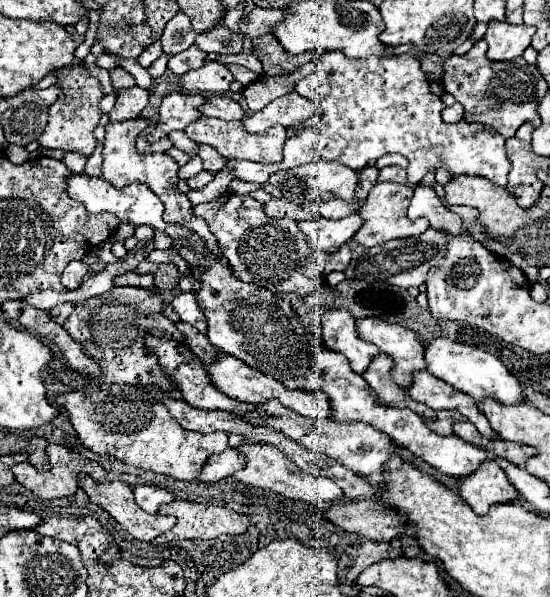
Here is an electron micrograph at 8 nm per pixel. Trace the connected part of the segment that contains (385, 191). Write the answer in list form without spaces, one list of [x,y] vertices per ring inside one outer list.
[[[377,182],[377,186],[369,192],[367,200],[361,204],[359,208],[359,216],[365,220],[363,226],[357,230],[355,234],[355,242],[371,248],[389,240],[397,240],[397,238],[415,238],[419,234],[423,234],[429,228],[429,222],[425,218],[417,218],[417,220],[409,220],[407,218],[407,208],[409,202],[413,198],[413,188],[407,184],[395,184],[395,182]]]

